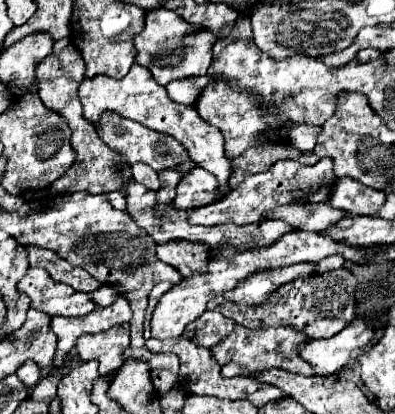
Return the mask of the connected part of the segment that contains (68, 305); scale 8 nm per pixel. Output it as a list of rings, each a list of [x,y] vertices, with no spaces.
[[[39,267],[29,269],[17,289],[31,299],[33,309],[47,315],[83,317],[95,309],[95,301],[87,293],[79,293],[65,283],[53,281],[51,275],[39,271]]]

